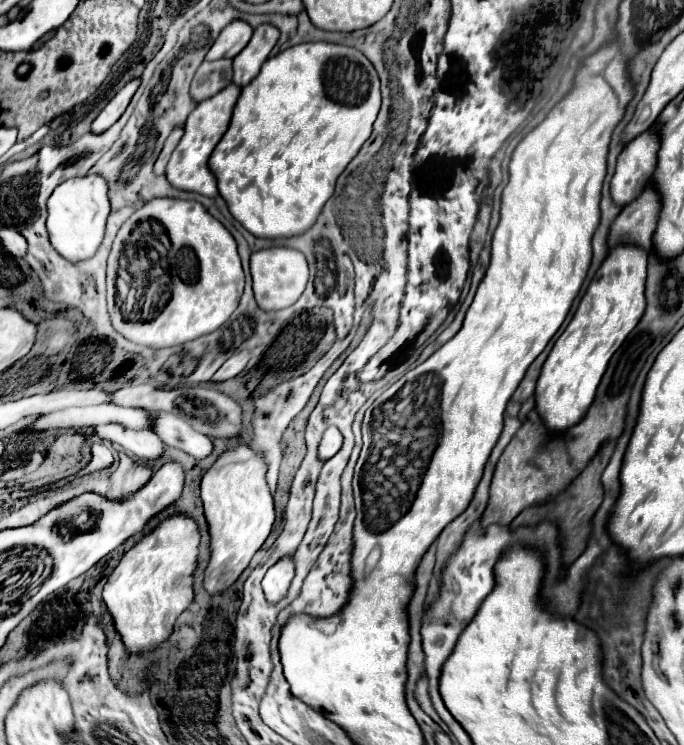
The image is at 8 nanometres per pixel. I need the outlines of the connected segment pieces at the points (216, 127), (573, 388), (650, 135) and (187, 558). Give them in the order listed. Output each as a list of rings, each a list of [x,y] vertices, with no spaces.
[[[228,84],[228,88],[222,88],[216,96],[212,96],[212,100],[202,100],[192,114],[186,120],[184,126],[184,138],[180,140],[176,152],[172,154],[168,168],[166,168],[166,178],[174,188],[186,190],[186,192],[198,192],[204,196],[214,198],[218,194],[216,190],[216,176],[212,174],[210,166],[208,166],[208,158],[212,154],[212,150],[216,148],[216,144],[220,142],[220,138],[224,136],[224,132],[228,130],[230,118],[232,118],[232,110],[234,104],[240,96],[240,86],[236,84]]]
[[[636,244],[610,246],[608,258],[592,278],[572,322],[554,342],[536,384],[536,408],[550,430],[566,430],[586,414],[602,374],[606,372],[608,360],[640,322],[646,304],[646,264],[648,254],[642,248],[636,248]]]
[[[652,126],[630,140],[618,154],[616,174],[610,184],[610,192],[616,204],[626,206],[644,190],[646,182],[656,170],[656,148],[660,148],[660,136],[652,132]]]
[[[174,514],[144,534],[108,576],[102,596],[130,654],[148,652],[162,644],[172,634],[176,618],[194,600],[192,584],[198,566],[198,546],[196,520],[188,514]]]

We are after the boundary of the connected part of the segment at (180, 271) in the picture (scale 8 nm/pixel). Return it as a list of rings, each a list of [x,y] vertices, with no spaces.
[[[156,198],[144,204],[144,208],[136,210],[126,220],[116,238],[116,248],[120,242],[124,244],[138,222],[148,218],[158,220],[166,228],[172,242],[172,252],[168,254],[172,272],[172,300],[164,306],[164,312],[160,312],[156,320],[148,320],[148,324],[128,324],[128,320],[120,320],[120,308],[116,308],[116,288],[112,284],[108,290],[108,302],[114,328],[128,340],[150,348],[176,346],[214,332],[236,310],[238,300],[244,292],[244,270],[236,250],[236,240],[200,202]]]

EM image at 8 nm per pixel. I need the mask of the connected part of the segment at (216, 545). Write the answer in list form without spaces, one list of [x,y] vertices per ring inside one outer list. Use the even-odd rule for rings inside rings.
[[[236,444],[228,446],[202,476],[200,496],[210,526],[212,548],[212,558],[204,574],[204,588],[208,594],[230,588],[272,530],[274,504],[266,484],[266,470],[264,456],[258,450],[250,448],[248,444]]]

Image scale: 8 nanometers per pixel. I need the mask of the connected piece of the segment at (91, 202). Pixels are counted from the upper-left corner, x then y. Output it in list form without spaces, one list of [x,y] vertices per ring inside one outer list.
[[[86,174],[62,182],[48,198],[48,234],[52,246],[70,262],[80,262],[96,254],[102,244],[106,218],[110,214],[108,182],[100,174]]]

